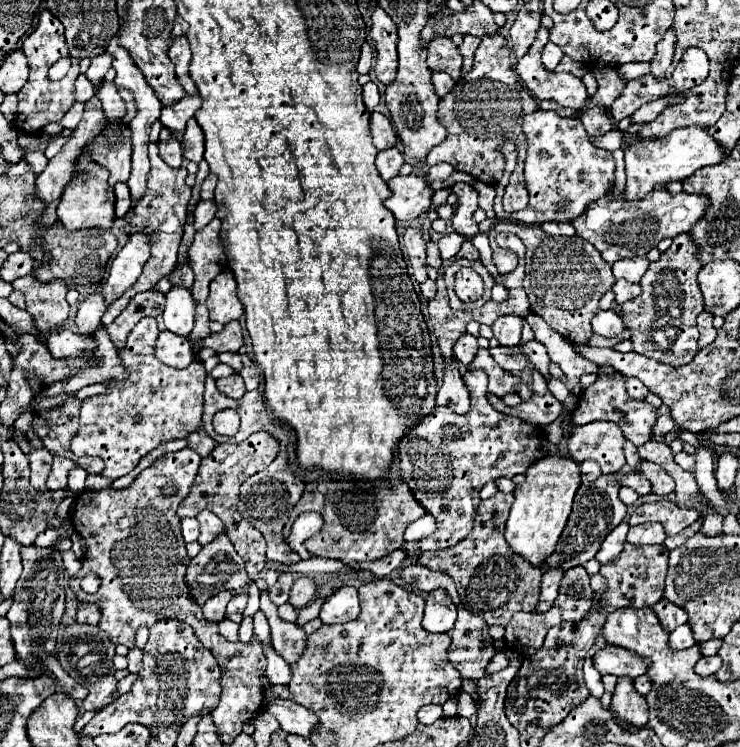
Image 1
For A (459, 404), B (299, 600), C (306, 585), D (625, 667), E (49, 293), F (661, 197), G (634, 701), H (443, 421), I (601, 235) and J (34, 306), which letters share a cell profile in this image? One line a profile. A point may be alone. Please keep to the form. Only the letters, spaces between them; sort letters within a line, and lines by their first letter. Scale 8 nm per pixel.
A
B C
D
E J
F I
G
H

